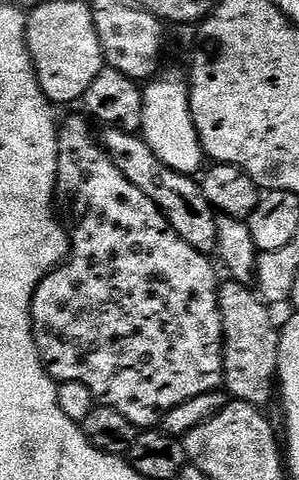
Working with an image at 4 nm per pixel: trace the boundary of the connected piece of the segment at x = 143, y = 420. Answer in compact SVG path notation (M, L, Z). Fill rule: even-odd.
M86 116L71 117L67 122L59 125L59 154L57 155L57 183L55 184L55 199L60 210L67 212L65 216L65 225L69 230L69 256L59 268L54 269L52 273L37 287L37 291L33 295L33 303L31 304L31 330L35 336L37 343L37 351L41 363L45 367L45 371L57 383L68 381L69 383L81 383L85 387L89 387L89 391L93 391L96 402L100 405L107 405L113 411L118 411L121 415L125 415L125 419L129 419L129 423L140 427L155 427L163 420L163 416L167 414L173 407L177 407L181 403L189 403L189 399L197 399L197 395L205 395L206 393L216 392L223 385L223 324L221 323L221 311L219 310L219 287L220 278L215 278L216 266L213 264L210 256L199 253L193 247L189 247L189 243L185 243L181 239L181 235L177 235L177 231L173 231L173 227L165 219L165 215L153 203L153 199L149 199L149 195L145 195L145 191L137 191L137 187L133 187L133 183L129 183L129 179L125 179L125 175L121 175L121 171L112 163L111 157L103 148L97 133L91 130L92 122Z

